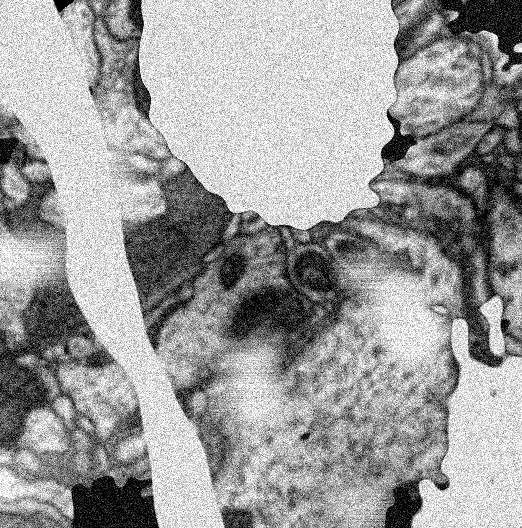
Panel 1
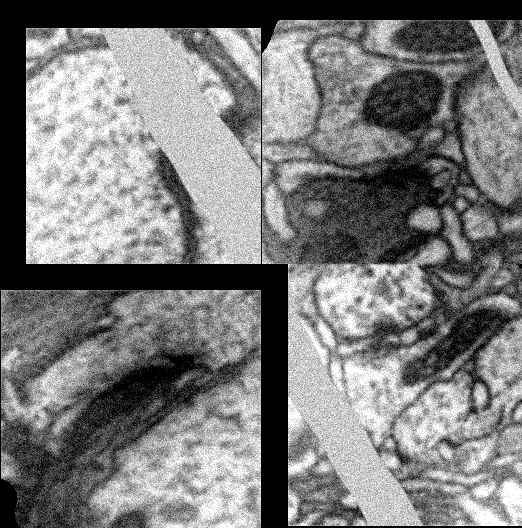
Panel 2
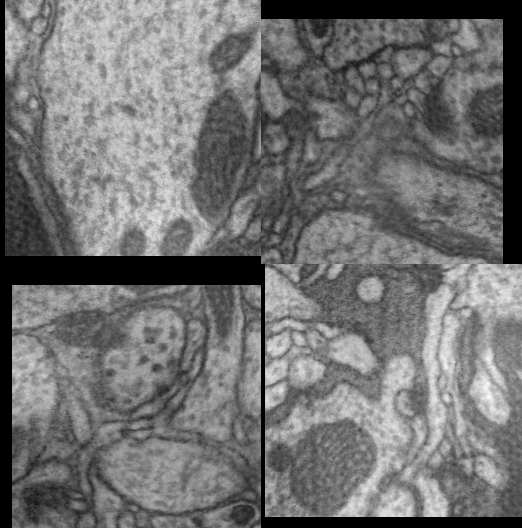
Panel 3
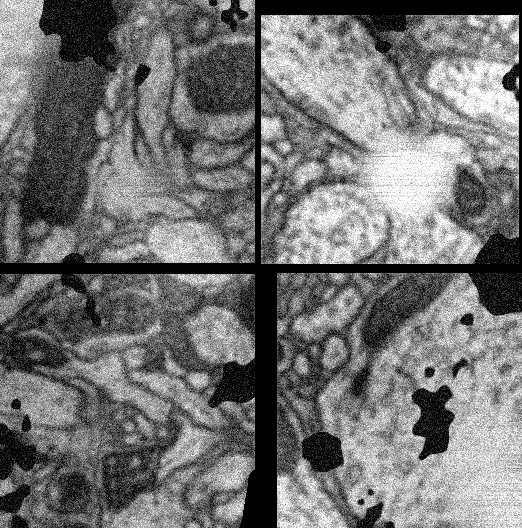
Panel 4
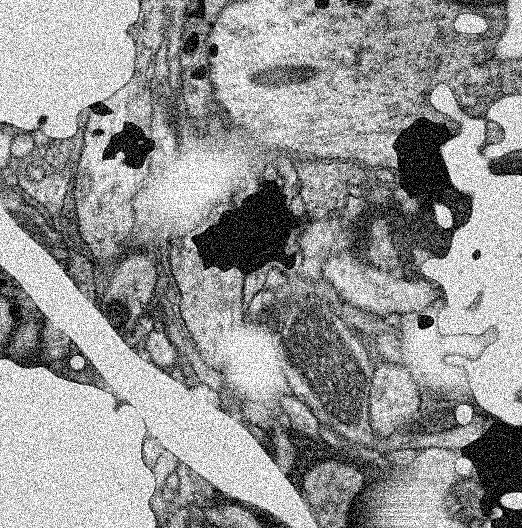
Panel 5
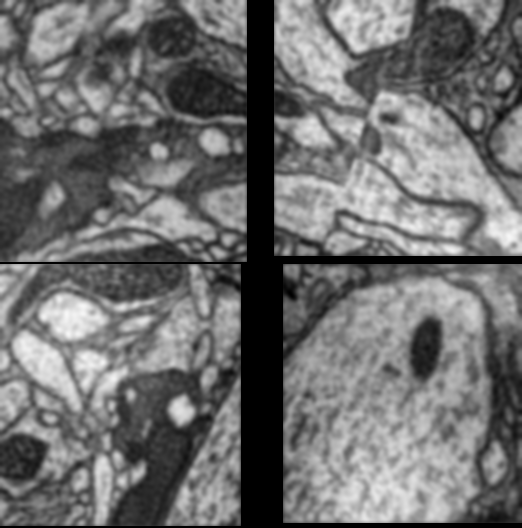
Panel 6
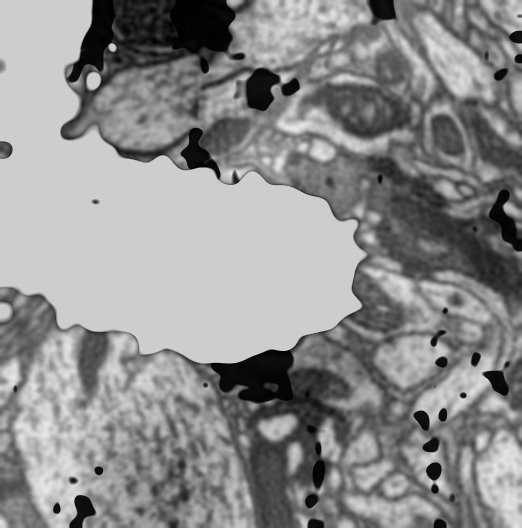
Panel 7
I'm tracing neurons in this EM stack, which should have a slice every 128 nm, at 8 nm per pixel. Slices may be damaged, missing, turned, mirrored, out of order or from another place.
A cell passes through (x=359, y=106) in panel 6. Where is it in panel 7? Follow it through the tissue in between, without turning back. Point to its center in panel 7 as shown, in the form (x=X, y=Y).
(x=161, y=8)

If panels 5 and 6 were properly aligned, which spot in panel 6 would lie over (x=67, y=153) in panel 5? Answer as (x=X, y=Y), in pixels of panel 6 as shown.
(x=474, y=122)

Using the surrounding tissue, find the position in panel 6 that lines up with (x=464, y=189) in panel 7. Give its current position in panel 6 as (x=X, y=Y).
(x=73, y=115)

